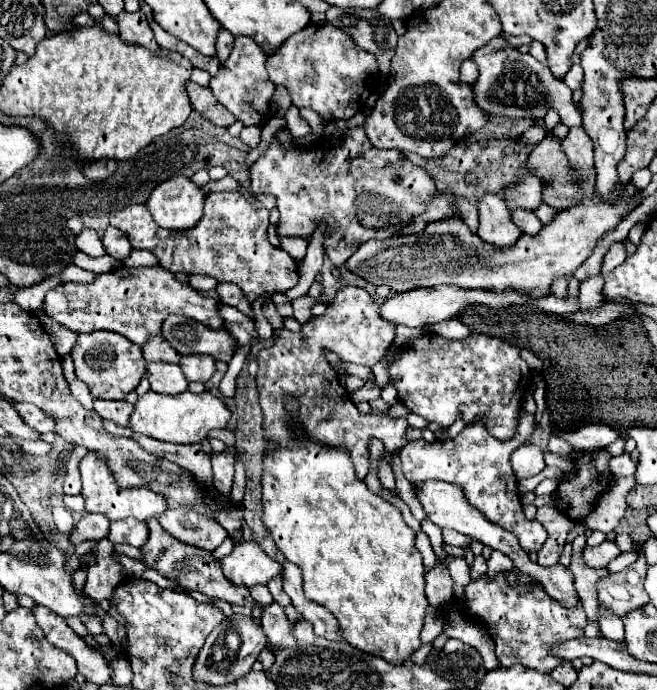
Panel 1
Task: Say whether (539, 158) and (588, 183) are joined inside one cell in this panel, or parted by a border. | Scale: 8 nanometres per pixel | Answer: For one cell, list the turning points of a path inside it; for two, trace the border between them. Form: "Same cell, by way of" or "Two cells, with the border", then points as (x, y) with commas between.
Two cells, with the border (563, 139), (562, 149), (570, 158), (574, 169), (578, 170), (581, 181)

